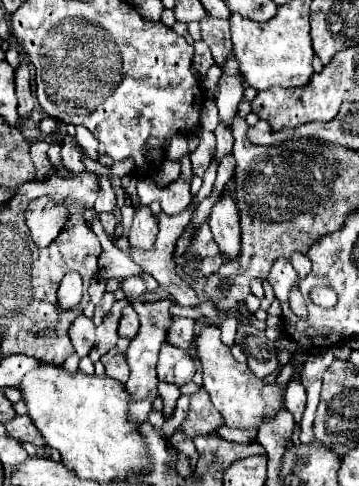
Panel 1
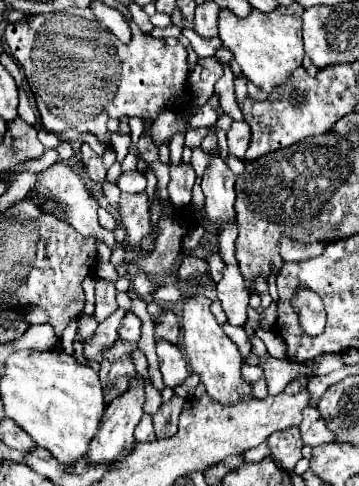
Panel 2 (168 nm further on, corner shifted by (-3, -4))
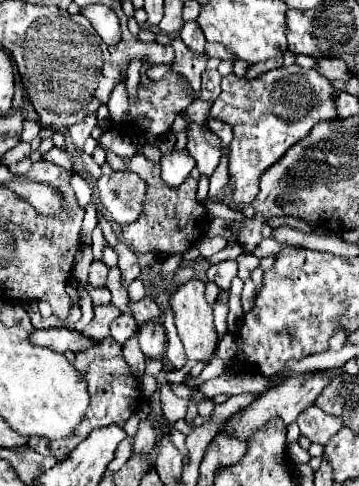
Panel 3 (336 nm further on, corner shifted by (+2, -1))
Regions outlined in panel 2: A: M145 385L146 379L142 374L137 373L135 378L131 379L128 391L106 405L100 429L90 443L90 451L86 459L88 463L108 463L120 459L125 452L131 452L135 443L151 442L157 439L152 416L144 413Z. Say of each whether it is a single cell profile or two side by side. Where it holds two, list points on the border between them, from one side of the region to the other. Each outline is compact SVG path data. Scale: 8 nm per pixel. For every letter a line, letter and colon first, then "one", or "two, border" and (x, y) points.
A: two, border (144, 413), (133, 429), (133, 439), (136, 442)

